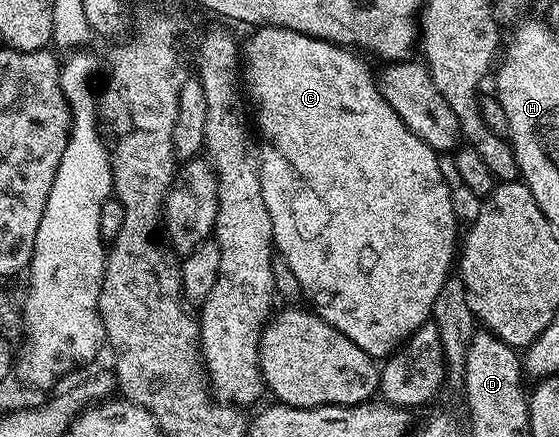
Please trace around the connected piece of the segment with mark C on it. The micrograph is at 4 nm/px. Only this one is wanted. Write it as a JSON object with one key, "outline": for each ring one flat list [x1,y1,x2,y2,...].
{"outline":[[261,26,254,32,257,33,243,44,243,88,251,108,253,103,253,108,257,111,255,132,259,137,263,202,267,206,267,214,271,214,271,230,276,251,287,262,287,266,291,266,295,278,299,278,302,293,310,300,308,303,317,315,322,316,331,326,335,326,339,334,347,334,347,338,351,338,351,342,355,342,359,350,374,358,388,358,404,345,415,330,419,330,419,326,430,323,435,298,439,298,439,290,443,290,451,275,449,267,452,264,454,267,455,253,459,248,457,212,453,209,455,196,439,170,438,153,434,152,431,146,427,146,423,138,416,136,401,121,399,114,391,110,391,106,387,106,375,79,375,72,357,57,360,55,356,51,286,28]]}

